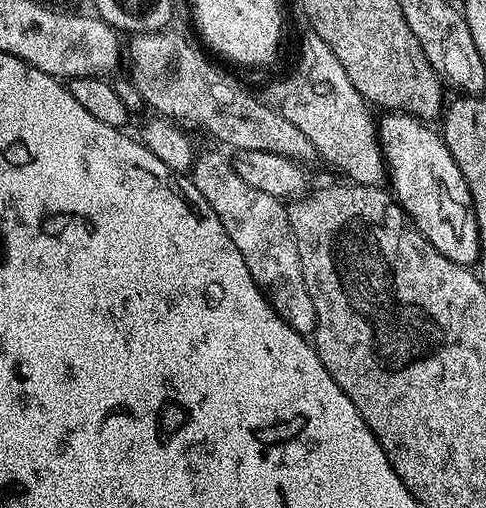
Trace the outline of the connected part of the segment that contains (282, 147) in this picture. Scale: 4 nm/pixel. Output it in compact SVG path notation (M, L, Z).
M166 28L157 33L137 33L128 40L131 42L128 45L126 42L125 45L125 61L126 64L127 61L131 64L129 80L135 84L137 91L141 91L144 106L148 110L151 108L158 116L188 130L200 129L201 132L216 137L221 144L228 145L231 151L269 151L273 155L288 157L290 161L300 163L316 160L317 154L313 143L309 143L309 139L305 139L305 134L297 127L293 127L293 123L289 123L285 115L272 109L266 100L259 98L258 101L233 74L226 73L219 65L214 65L210 61L212 58L202 48L194 49L181 34L171 32L170 28Z

